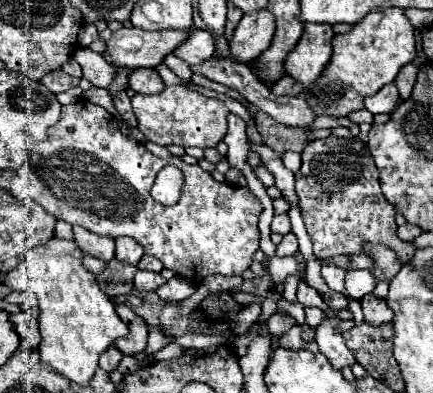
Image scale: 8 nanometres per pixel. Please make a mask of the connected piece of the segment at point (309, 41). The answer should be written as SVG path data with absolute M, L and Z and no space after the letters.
M305 23L303 37L285 61L285 73L297 79L303 85L303 91L309 91L329 63L333 35L331 25L327 23Z

